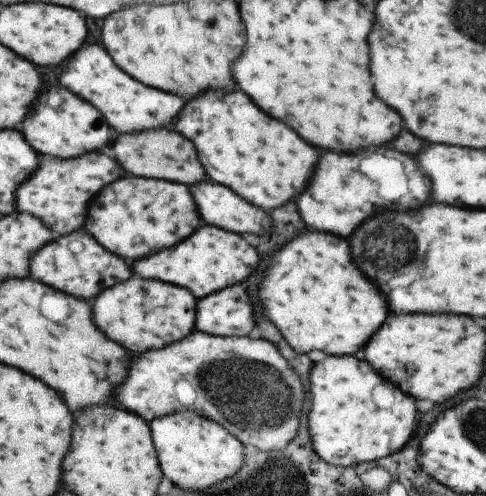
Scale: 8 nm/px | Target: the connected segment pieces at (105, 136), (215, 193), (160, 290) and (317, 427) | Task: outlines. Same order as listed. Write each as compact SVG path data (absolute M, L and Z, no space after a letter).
M52 88L48 92L42 92L38 100L33 102L33 113L28 120L22 124L22 134L30 142L30 146L38 154L50 154L60 160L75 159L86 152L96 152L96 150L108 150L106 146L111 146L115 140L116 132L110 130L106 124L107 120L86 100L80 100L76 94L64 90L64 88Z
M206 182L190 187L193 194L199 215L204 223L214 225L227 232L241 234L242 236L266 234L272 228L272 218L266 214L262 208L256 208L254 204L248 202L245 198L240 198L230 188L224 188L221 184Z
M134 275L126 282L115 284L109 289L102 291L94 300L94 320L96 326L110 338L122 344L128 350L136 350L136 354L142 354L152 349L161 349L166 345L178 342L195 330L197 319L198 299L189 292L187 288L168 284L158 279L143 279L141 276Z
M359 355L330 357L324 362L314 362L310 371L313 400L308 415L311 443L315 453L327 463L347 467L360 463L369 463L400 452L404 445L417 434L421 412L416 408L416 400L404 394L396 384L380 376L371 364Z

